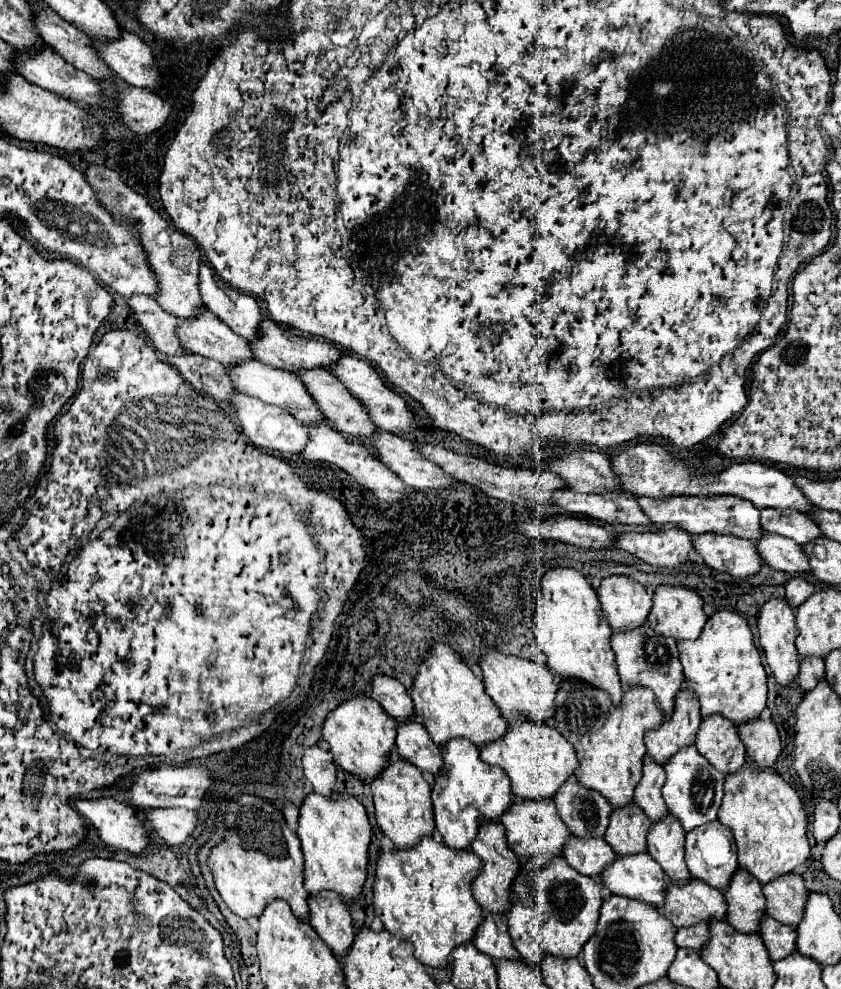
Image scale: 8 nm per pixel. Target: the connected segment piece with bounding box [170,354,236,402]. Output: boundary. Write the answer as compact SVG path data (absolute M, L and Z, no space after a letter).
M190 354L190 356L174 356L170 364L182 374L182 378L194 386L202 394L210 394L216 400L226 400L236 392L226 368L210 358Z

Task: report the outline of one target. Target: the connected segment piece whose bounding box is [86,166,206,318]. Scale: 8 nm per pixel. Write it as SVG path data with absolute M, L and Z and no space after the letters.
M90 166L86 172L86 180L92 184L92 188L100 194L100 202L108 206L114 214L120 218L130 218L132 222L138 222L136 230L140 230L140 240L148 252L148 262L158 278L158 304L168 310L170 314L176 314L178 318L196 318L204 306L198 290L198 268L202 262L200 248L194 240L190 240L188 234L176 230L172 224L168 224L150 204L144 196L136 194L130 186L126 186L120 176L106 168L106 166Z

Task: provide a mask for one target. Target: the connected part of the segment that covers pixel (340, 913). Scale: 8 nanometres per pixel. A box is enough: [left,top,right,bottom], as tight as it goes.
[310,892,354,958]

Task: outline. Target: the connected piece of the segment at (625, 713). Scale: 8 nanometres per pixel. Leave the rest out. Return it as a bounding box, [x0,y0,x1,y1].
[556,680,664,806]

